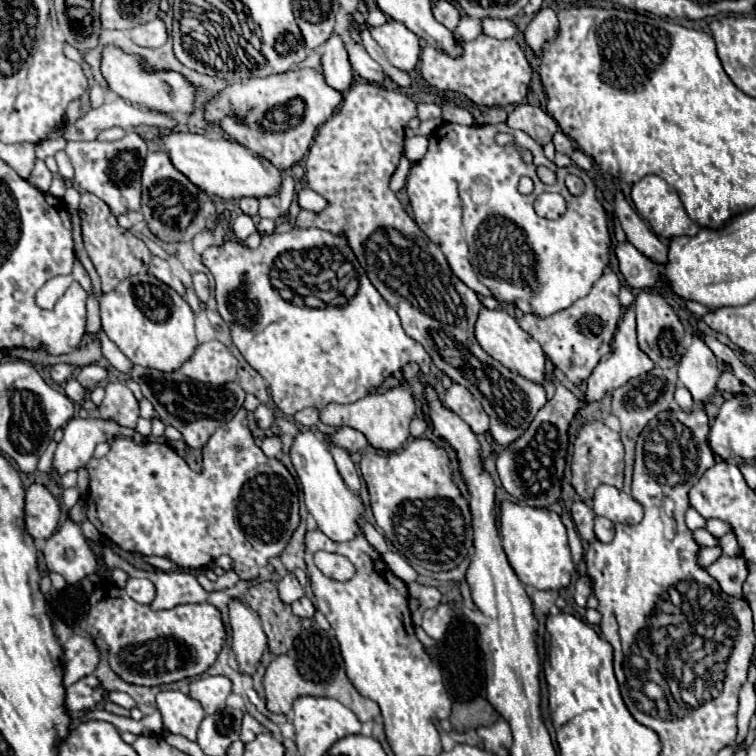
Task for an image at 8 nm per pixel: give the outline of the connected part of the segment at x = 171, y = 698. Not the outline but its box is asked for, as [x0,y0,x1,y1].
[156,691,204,741]

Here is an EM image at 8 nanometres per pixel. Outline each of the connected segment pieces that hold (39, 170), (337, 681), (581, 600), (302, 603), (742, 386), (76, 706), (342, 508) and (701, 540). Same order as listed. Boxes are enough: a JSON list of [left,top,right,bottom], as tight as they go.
[[28,159,52,191],[262,627,380,721],[574,575,592,607],[292,597,316,619],[718,371,754,395],[64,675,104,713],[290,429,364,541],[694,529,720,547]]

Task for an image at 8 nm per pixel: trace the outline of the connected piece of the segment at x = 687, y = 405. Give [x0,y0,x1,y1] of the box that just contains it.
[674,389,694,409]

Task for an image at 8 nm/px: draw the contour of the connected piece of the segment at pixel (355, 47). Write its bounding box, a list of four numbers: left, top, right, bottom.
[346,43,384,83]

